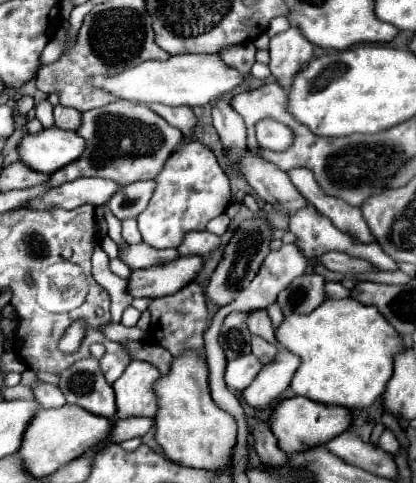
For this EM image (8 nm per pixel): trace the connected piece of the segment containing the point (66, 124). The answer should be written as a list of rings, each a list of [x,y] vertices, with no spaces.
[[[61,105],[55,107],[55,127],[77,131],[79,123],[81,123],[81,113],[79,111],[69,109],[69,107],[61,107]]]

